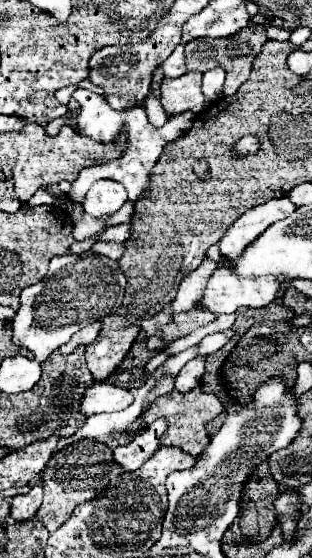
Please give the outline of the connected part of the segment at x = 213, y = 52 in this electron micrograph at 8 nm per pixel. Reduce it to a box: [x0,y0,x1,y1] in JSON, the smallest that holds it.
[184,27,266,95]

